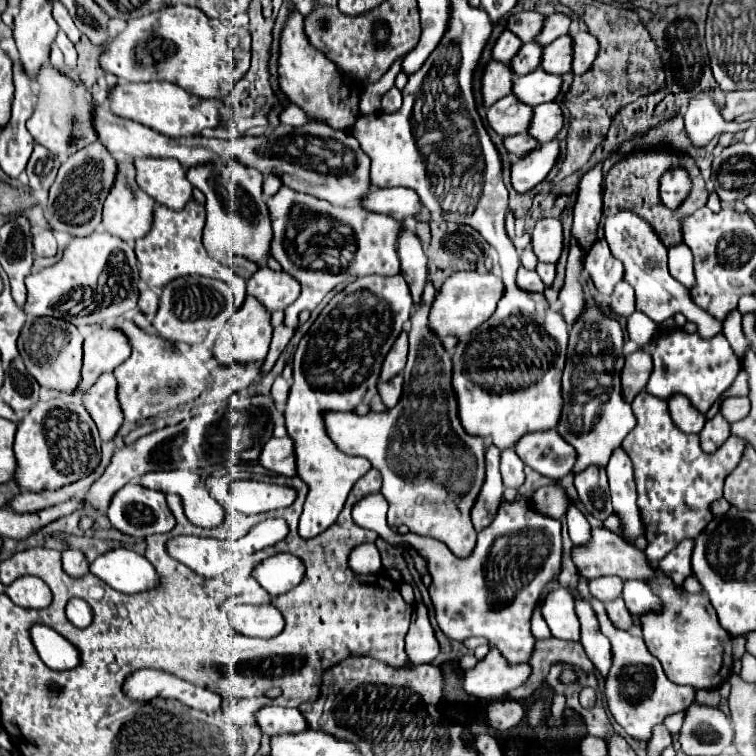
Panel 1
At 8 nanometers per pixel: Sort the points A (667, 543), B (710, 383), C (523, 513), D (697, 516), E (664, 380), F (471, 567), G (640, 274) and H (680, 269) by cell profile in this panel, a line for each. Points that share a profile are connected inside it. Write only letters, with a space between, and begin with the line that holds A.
A D
B E
C F
G
H

